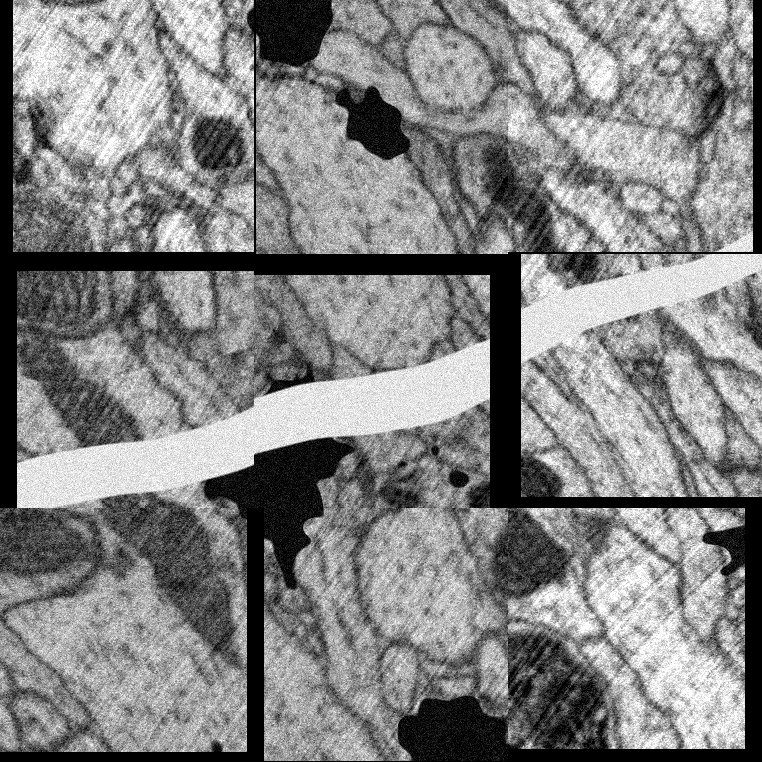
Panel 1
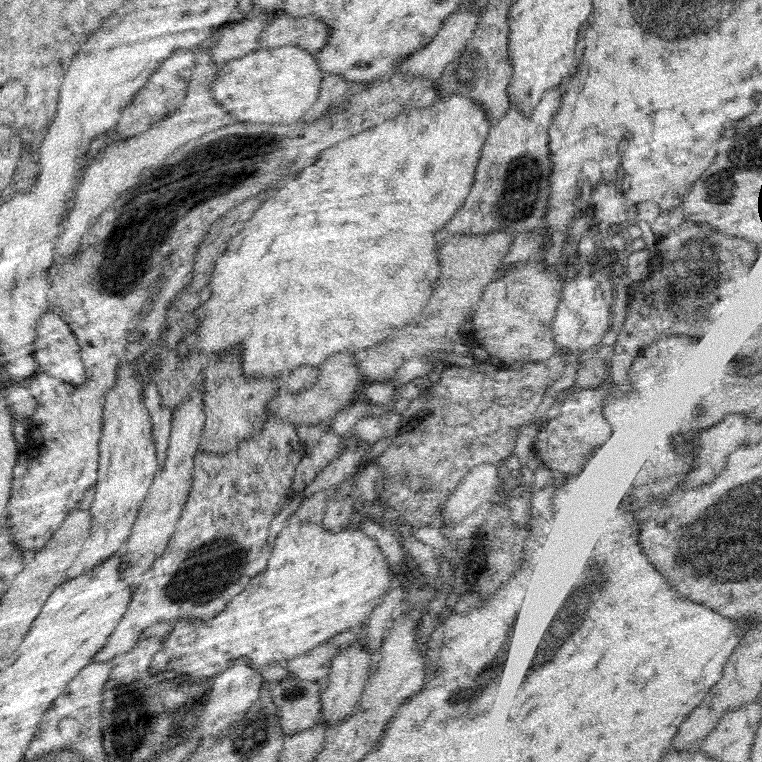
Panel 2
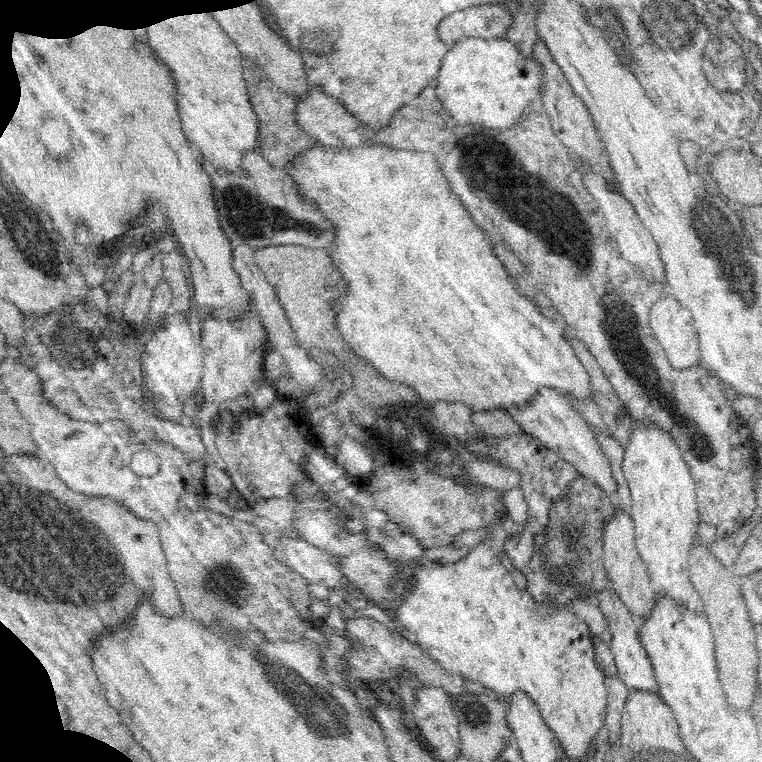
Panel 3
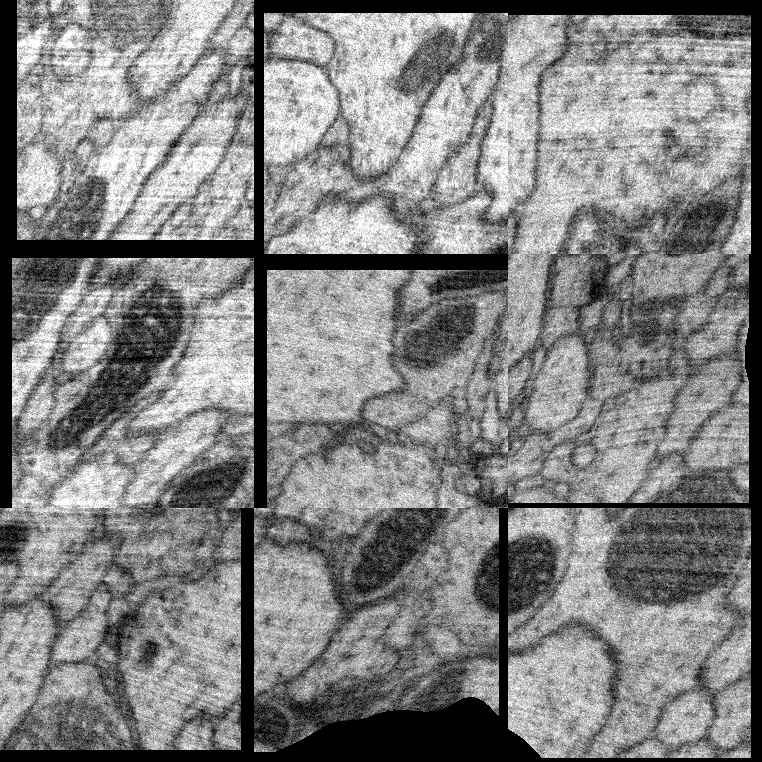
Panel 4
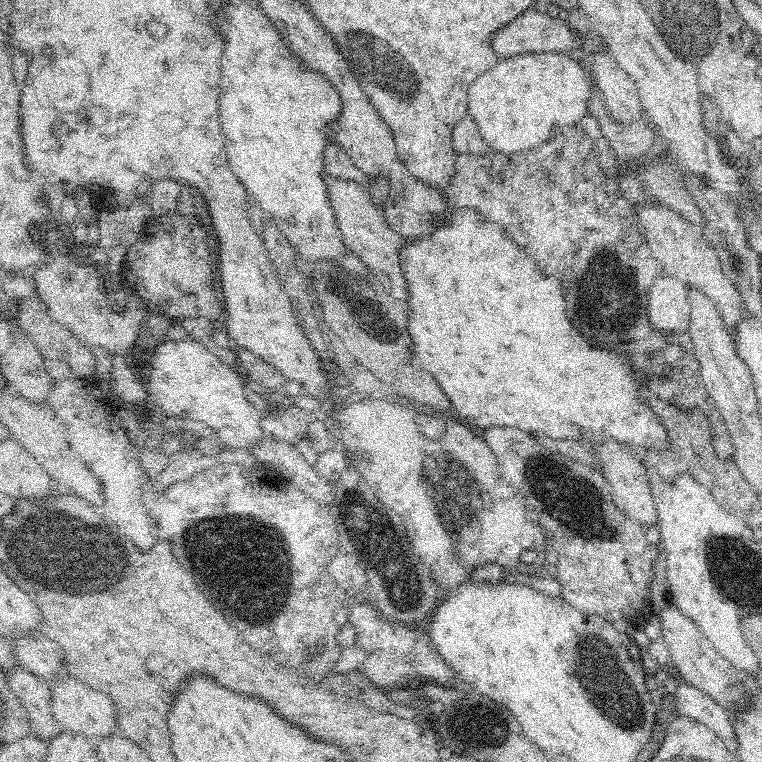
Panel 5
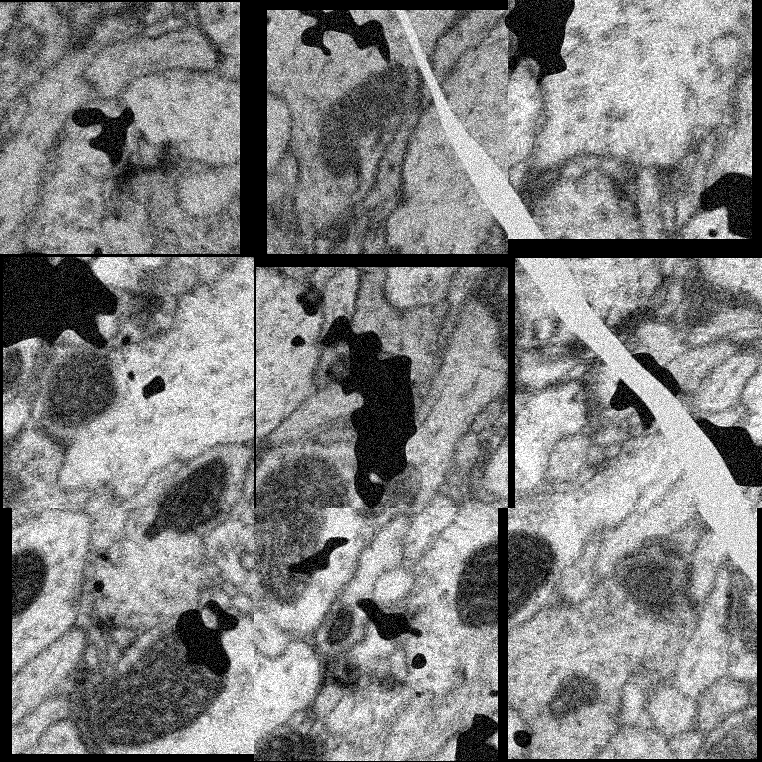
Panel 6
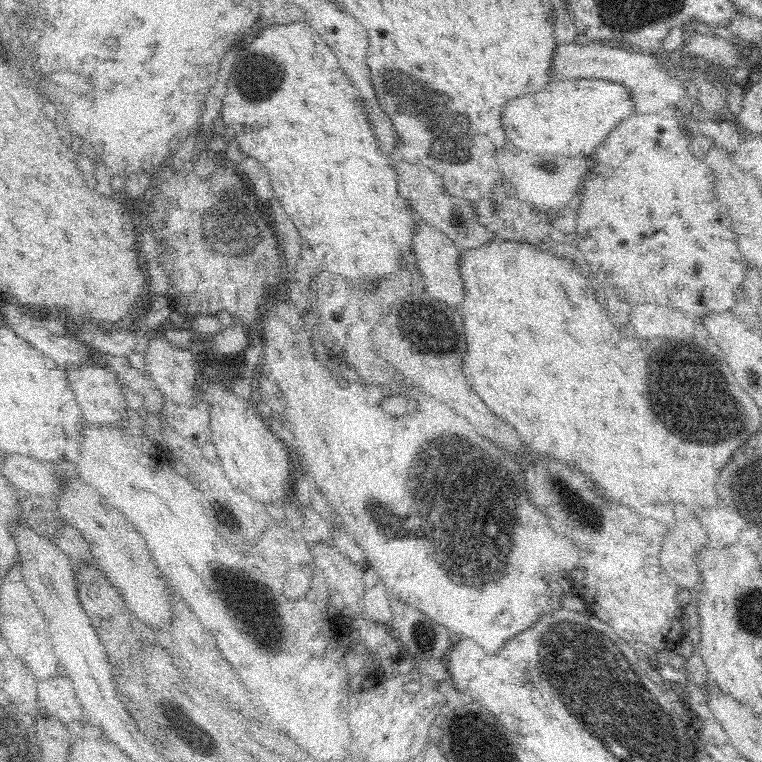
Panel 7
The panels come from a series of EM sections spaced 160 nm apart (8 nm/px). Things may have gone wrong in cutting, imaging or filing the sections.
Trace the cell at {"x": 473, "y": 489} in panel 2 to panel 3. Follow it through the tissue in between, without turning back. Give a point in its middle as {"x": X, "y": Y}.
{"x": 312, "y": 563}

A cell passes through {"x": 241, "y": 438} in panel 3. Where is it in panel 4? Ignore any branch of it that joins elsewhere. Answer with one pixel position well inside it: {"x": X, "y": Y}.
{"x": 497, "y": 473}

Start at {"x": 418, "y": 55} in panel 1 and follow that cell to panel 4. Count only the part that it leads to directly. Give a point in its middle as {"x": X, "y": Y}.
{"x": 287, "y": 109}

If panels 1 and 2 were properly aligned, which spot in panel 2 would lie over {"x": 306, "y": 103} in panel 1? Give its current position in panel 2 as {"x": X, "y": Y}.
{"x": 446, "y": 112}

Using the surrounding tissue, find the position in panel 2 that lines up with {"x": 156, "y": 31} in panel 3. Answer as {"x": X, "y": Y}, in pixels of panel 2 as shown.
{"x": 564, "y": 12}

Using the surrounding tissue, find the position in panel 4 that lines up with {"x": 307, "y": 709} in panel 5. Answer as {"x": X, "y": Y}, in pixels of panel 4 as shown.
{"x": 435, "y": 685}

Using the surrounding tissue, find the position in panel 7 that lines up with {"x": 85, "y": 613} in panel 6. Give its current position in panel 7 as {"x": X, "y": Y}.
{"x": 675, "y": 632}

